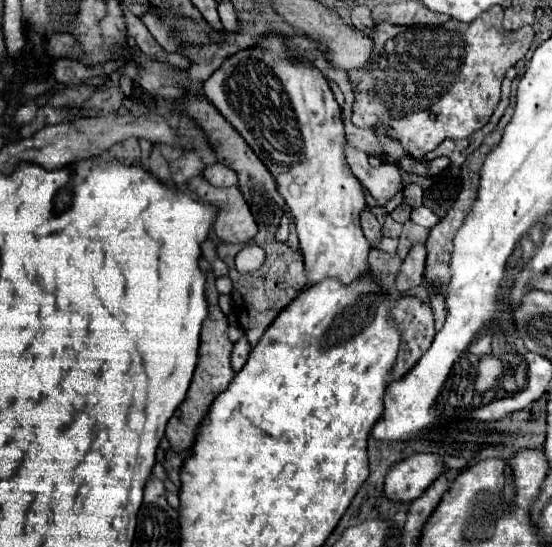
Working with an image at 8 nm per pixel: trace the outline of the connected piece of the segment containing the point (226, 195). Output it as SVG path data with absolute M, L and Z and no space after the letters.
M197 176L191 178L189 188L195 190L195 194L203 202L211 202L219 206L219 214L215 220L215 234L223 242L231 242L231 244L249 242L257 234L255 218L237 186L217 188L209 184L203 176Z

